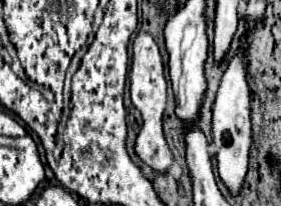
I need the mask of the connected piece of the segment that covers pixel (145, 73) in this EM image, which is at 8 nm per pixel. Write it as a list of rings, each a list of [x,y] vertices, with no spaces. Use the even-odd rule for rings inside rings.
[[[139,32],[135,42],[133,42],[133,60],[131,60],[129,71],[129,84],[131,101],[143,117],[143,128],[137,134],[137,142],[135,142],[137,156],[145,164],[149,164],[153,170],[163,174],[163,172],[169,170],[169,166],[173,162],[173,154],[171,154],[169,144],[167,144],[165,134],[163,134],[163,114],[167,101],[167,80],[159,48],[157,48],[155,40],[149,34],[145,34],[145,32]]]

